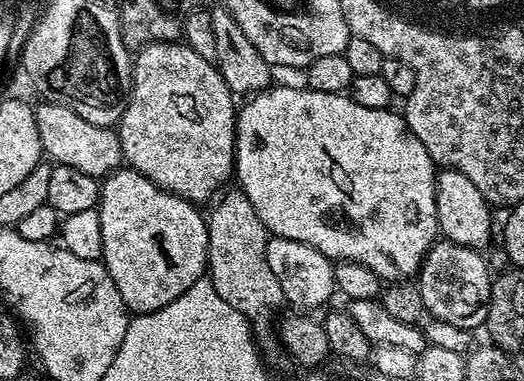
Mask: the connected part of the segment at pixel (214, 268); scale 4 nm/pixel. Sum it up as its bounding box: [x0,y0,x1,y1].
[207,189,285,353]

